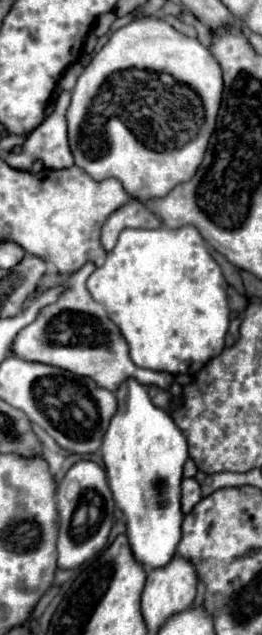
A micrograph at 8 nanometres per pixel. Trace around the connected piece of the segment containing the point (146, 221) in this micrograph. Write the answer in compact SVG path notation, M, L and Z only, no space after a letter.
M131 200L129 204L113 212L101 228L101 244L107 252L117 244L117 236L125 228L161 228L161 220L153 212L149 212L139 200Z

